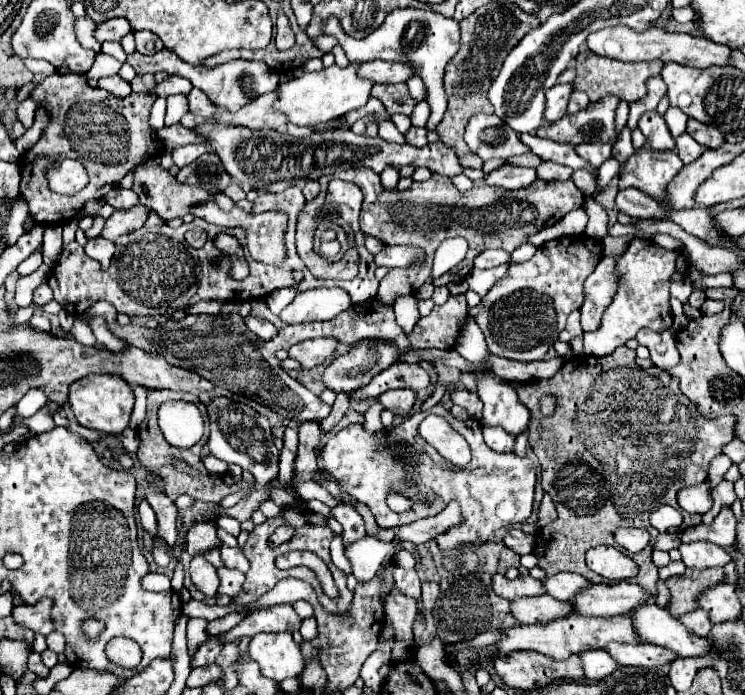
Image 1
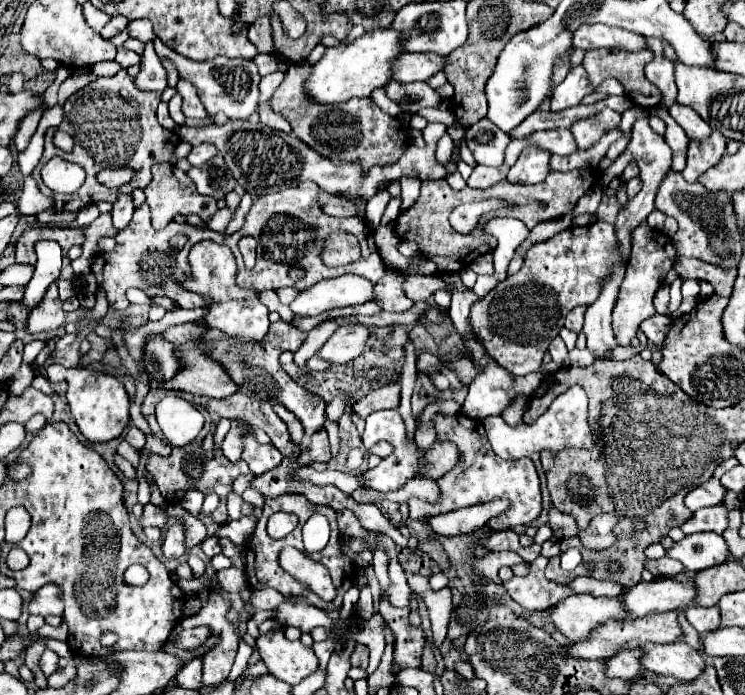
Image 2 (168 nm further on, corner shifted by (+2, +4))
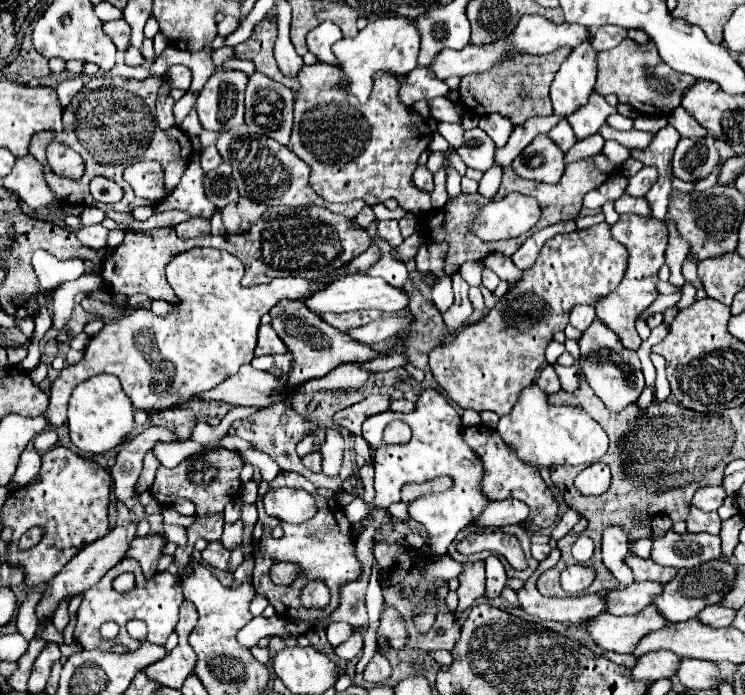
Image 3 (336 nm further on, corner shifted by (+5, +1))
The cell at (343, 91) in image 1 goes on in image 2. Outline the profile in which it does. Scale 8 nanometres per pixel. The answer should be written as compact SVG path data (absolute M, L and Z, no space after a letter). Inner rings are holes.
M386 27L372 29L364 35L356 37L350 45L328 47L324 57L312 67L312 75L306 81L306 91L314 101L322 101L324 105L344 103L352 97L370 97L370 93L378 87L384 87L392 79L394 63L406 53L402 45L404 33Z

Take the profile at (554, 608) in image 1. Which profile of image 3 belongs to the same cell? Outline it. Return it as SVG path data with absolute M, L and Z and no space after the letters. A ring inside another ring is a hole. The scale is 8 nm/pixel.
M651 606L645 608L645 612L629 616L613 616L609 612L603 612L597 616L597 620L589 620L589 624L583 626L599 648L629 654L645 634L667 624L669 622Z

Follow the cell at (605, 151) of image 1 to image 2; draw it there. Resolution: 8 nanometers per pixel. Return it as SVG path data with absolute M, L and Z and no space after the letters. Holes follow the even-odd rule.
M602 109L600 113L596 113L588 119L576 121L572 125L572 133L574 133L574 139L576 139L578 147L586 149L588 145L594 145L604 133L614 129L614 125L618 125L618 121L620 121L620 117L612 109Z

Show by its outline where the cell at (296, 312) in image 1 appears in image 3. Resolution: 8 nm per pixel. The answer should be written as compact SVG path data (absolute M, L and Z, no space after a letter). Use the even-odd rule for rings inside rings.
M347 274L347 276L337 278L337 280L335 280L333 284L329 284L327 288L315 292L315 294L305 302L305 306L307 306L311 312L317 312L317 314L323 314L323 312L369 310L369 308L375 308L375 310L381 310L381 312L391 314L391 312L399 312L401 308L405 308L407 302L409 302L407 292L389 286L383 278L373 278L373 276L367 276L367 274Z

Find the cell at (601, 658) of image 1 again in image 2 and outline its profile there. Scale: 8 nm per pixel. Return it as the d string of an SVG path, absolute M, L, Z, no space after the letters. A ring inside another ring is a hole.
M640 649L624 651L620 657L612 657L612 661L606 661L608 665L608 677L620 677L620 679L638 679L644 673L642 659L644 653Z

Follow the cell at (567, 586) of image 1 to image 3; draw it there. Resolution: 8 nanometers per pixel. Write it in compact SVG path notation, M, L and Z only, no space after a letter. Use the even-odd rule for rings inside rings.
M635 582L631 586L621 586L617 590L607 592L605 606L609 614L633 614L651 604L651 598L661 594L661 584L657 582Z

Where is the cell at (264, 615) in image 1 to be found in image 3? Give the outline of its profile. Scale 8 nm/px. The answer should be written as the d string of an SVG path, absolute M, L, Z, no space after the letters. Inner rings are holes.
M337 622L337 624L329 624L327 626L327 640L331 646L339 646L343 644L351 634L351 624L347 622Z

